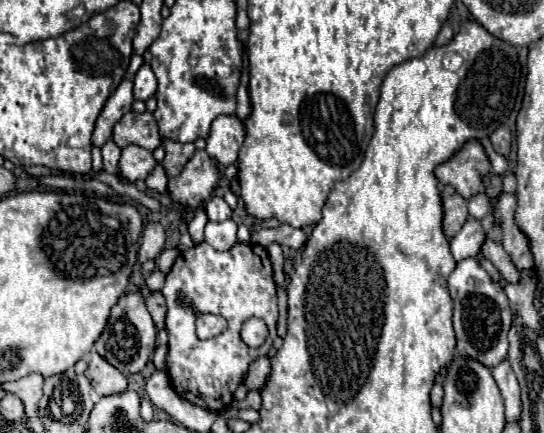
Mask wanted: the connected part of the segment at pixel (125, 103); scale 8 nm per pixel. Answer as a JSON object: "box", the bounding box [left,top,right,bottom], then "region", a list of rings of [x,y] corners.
{"box":[92,79,134,147],"region":[[[124,79],[120,83],[120,87],[114,91],[114,95],[106,101],[106,105],[104,105],[104,109],[102,109],[102,113],[100,113],[98,121],[96,121],[96,127],[94,127],[94,133],[92,133],[92,143],[96,147],[102,147],[104,141],[110,139],[114,123],[120,121],[120,117],[124,113],[130,111],[132,101],[134,101],[134,97],[132,97],[132,81]]]}

